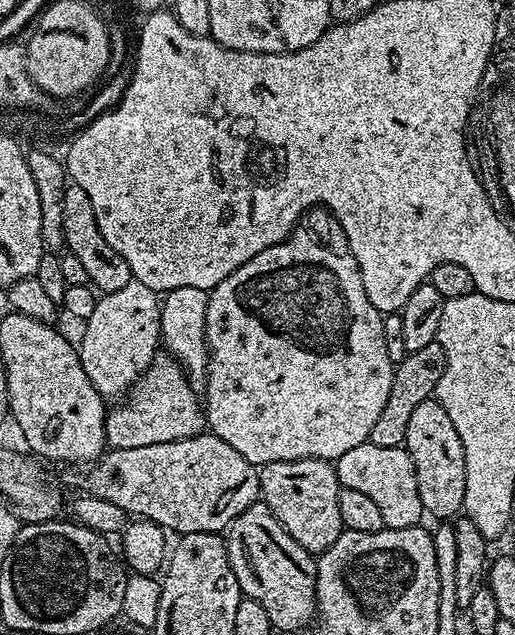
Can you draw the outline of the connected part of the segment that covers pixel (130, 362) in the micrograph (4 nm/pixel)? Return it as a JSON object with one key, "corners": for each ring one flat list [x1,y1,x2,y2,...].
{"corners":[[133,279,126,283,119,291,110,291,103,294,97,300,94,312,88,316,87,321,83,322,82,329,84,334,78,340,78,352,80,362,90,375,90,383,105,399,116,397,119,393,127,394,137,380,153,365,157,360,158,351,162,345,160,335,160,306,161,298,146,283]]}

